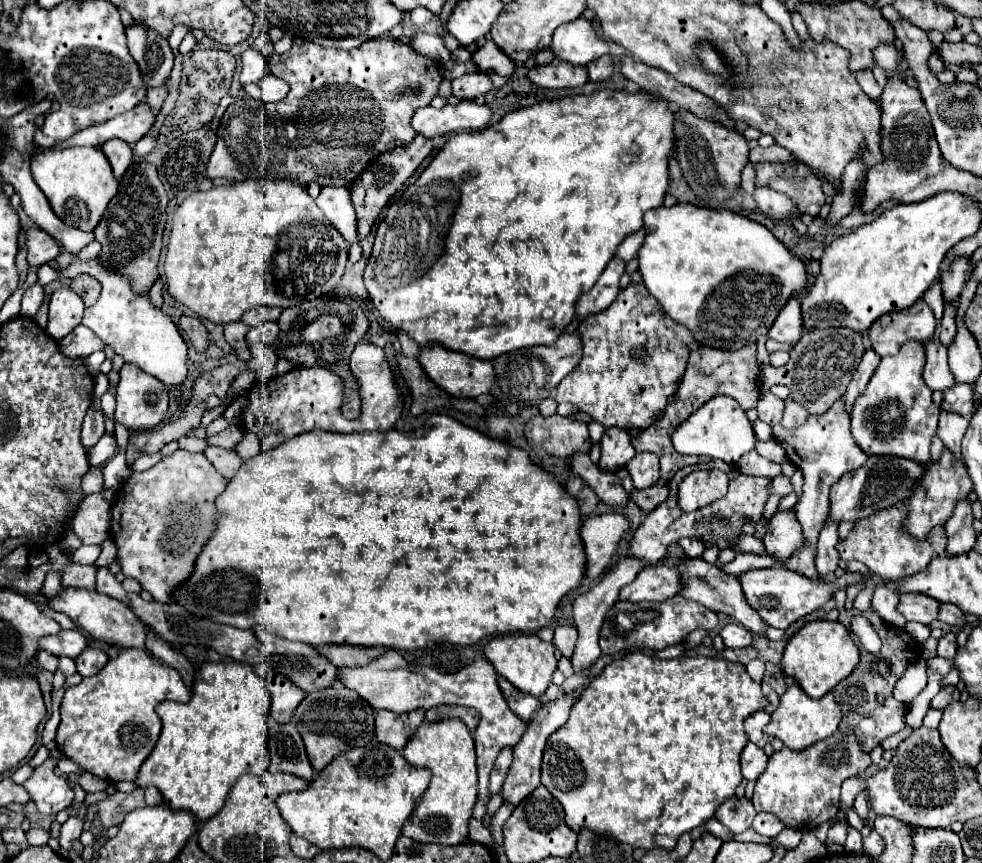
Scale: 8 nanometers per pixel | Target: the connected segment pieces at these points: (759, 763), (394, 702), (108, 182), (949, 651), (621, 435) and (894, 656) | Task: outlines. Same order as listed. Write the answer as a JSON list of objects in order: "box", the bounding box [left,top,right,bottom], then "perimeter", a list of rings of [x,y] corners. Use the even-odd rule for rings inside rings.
[{"box":[742,742,768,780],"perimeter":[[[748,742],[742,750],[742,774],[746,780],[756,780],[766,770],[768,756],[756,744]]]},{"box":[340,650,528,819],"perimeter":[[[388,650],[386,654],[382,654],[378,660],[372,660],[364,668],[342,668],[340,682],[346,688],[352,688],[360,696],[364,696],[364,700],[368,700],[368,704],[372,704],[372,708],[378,708],[378,710],[384,708],[384,710],[392,710],[396,714],[412,712],[418,708],[428,710],[428,708],[441,704],[476,708],[480,712],[480,724],[473,733],[478,773],[478,800],[472,818],[484,819],[486,806],[490,800],[488,792],[490,770],[492,770],[498,754],[502,752],[502,748],[516,746],[528,728],[528,724],[524,720],[520,720],[508,708],[508,704],[498,688],[498,682],[496,682],[496,670],[486,658],[478,658],[454,674],[440,674],[434,668],[410,664],[396,650]]]},{"box":[32,148,118,232],"perimeter":[[[64,148],[64,150],[40,150],[32,158],[32,176],[38,188],[48,198],[54,214],[68,226],[92,232],[100,222],[108,202],[118,192],[118,182],[112,176],[112,168],[100,152],[100,148]]]},{"box":[938,632,956,660],"perimeter":[[[948,632],[938,640],[938,656],[952,660],[956,654],[956,634]]]},{"box":[598,426,636,474],"perimeter":[[[618,426],[604,430],[600,446],[602,446],[602,456],[600,456],[598,468],[602,472],[616,474],[620,468],[628,464],[628,460],[632,460],[632,456],[636,456],[636,450],[630,444],[628,432]]]},{"box":[832,610,920,752],"perimeter":[[[872,610],[864,612],[864,616],[872,622],[874,630],[878,632],[878,636],[882,640],[882,650],[878,654],[862,652],[860,664],[854,668],[854,672],[846,680],[842,680],[838,686],[834,686],[832,692],[842,710],[840,732],[854,734],[860,742],[860,748],[864,752],[872,752],[876,746],[882,744],[882,740],[898,734],[906,726],[904,724],[904,704],[900,704],[898,700],[892,698],[892,688],[894,688],[896,680],[904,674],[904,664],[908,664],[908,660],[912,660],[912,656],[920,656],[920,644],[916,640],[912,640],[902,628],[890,626],[884,620],[880,620],[880,616],[874,614]],[[876,694],[886,696],[884,706],[876,704]]]}]

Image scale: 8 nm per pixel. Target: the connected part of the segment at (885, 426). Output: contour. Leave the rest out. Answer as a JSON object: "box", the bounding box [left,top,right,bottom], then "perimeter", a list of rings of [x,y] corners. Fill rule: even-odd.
{"box":[852,340,940,464],"perimeter":[[[916,340],[902,344],[896,356],[880,360],[866,390],[852,406],[852,438],[868,456],[898,456],[916,460],[918,464],[930,462],[930,440],[936,434],[940,408],[932,402],[932,390],[922,378],[924,346]]]}

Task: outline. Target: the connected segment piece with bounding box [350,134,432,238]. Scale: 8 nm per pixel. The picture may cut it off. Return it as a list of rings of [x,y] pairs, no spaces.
[[[416,136],[410,144],[406,146],[400,146],[392,158],[388,152],[380,154],[372,164],[370,168],[360,176],[360,180],[356,180],[356,184],[350,186],[350,194],[352,194],[352,204],[356,208],[356,216],[358,216],[358,232],[360,232],[360,238],[366,238],[374,226],[374,222],[378,220],[382,208],[402,190],[404,182],[418,170],[418,166],[424,162],[424,158],[432,152],[432,142],[424,136]]]

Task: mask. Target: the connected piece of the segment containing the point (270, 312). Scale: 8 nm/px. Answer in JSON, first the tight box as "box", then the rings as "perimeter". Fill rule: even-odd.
{"box":[242,306,282,326],"perimeter":[[[256,306],[252,310],[248,310],[244,316],[242,316],[242,322],[248,324],[248,326],[258,326],[266,320],[272,320],[276,322],[282,314],[282,308],[272,308],[272,306]]]}

